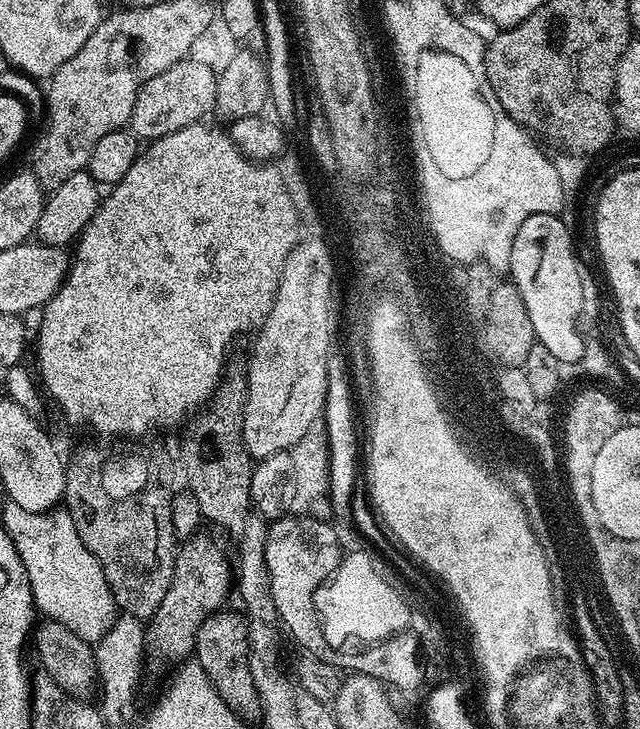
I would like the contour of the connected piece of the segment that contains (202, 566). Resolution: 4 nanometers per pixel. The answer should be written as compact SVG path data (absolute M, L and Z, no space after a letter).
M197 534L179 545L172 567L172 581L166 590L166 598L146 624L146 652L156 660L184 662L193 655L196 631L207 616L225 607L228 587L234 584L234 572L228 569L224 552L208 536Z

